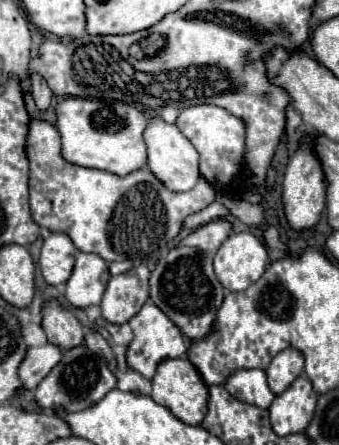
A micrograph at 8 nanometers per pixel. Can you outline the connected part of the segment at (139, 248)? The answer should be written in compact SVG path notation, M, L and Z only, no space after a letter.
M42 119L30 123L26 151L30 159L30 209L34 221L54 233L66 233L82 253L96 253L108 263L132 261L134 265L140 265L156 261L160 249L180 233L184 217L204 209L216 197L216 189L204 177L196 183L194 189L186 193L172 193L152 175L148 167L138 169L126 177L118 177L108 171L74 165L60 153L60 133L56 127Z

